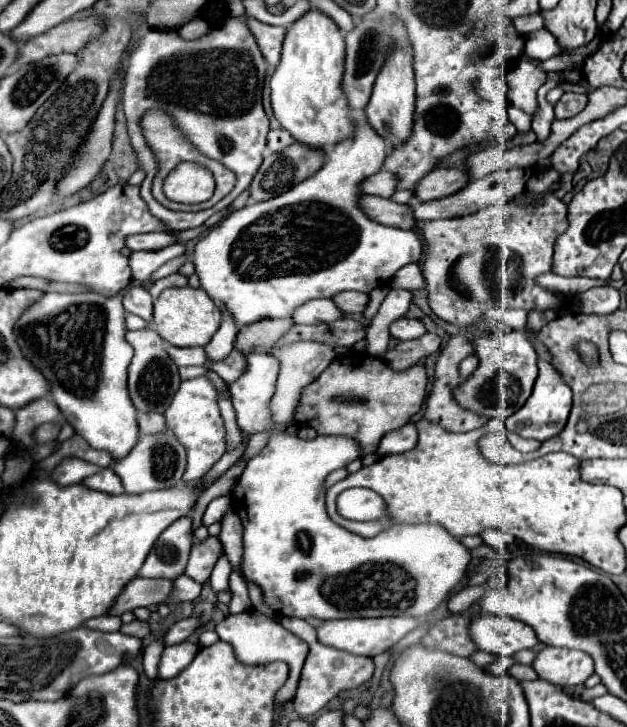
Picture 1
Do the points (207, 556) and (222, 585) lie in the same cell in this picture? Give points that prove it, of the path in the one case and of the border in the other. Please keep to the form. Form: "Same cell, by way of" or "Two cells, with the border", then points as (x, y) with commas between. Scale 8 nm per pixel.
Two cells, with the border (209, 581), (210, 575), (212, 574), (212, 571), (214, 570), (216, 563), (220, 560), (220, 557), (225, 556)

